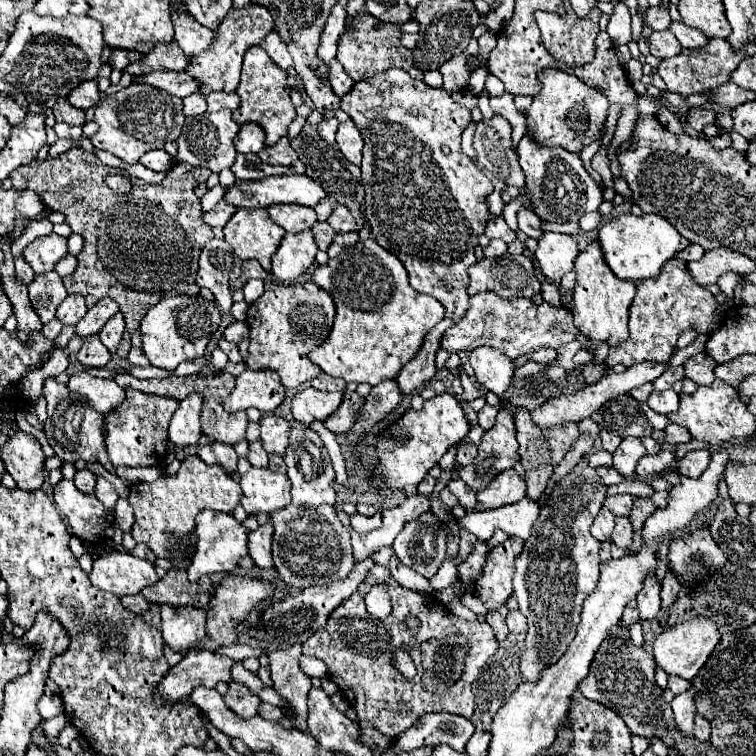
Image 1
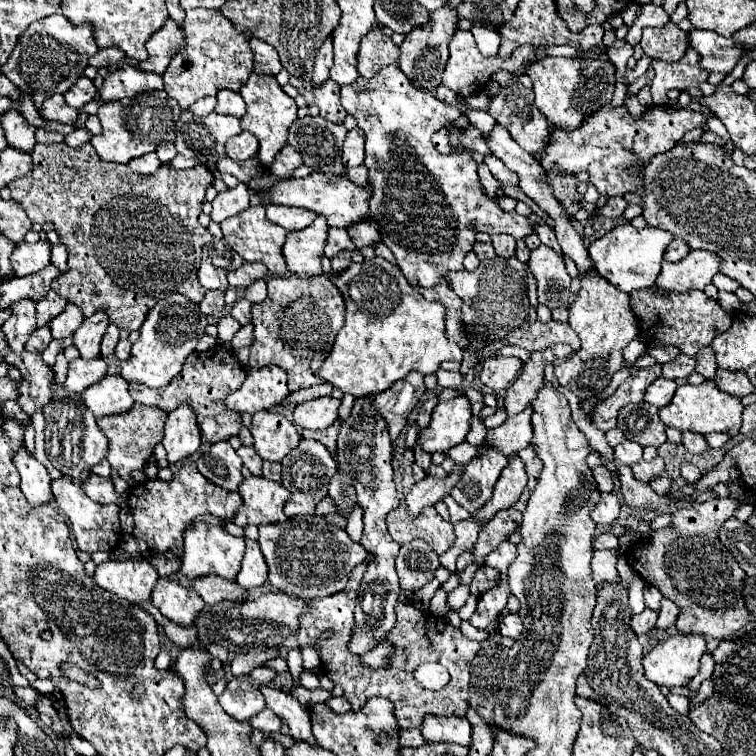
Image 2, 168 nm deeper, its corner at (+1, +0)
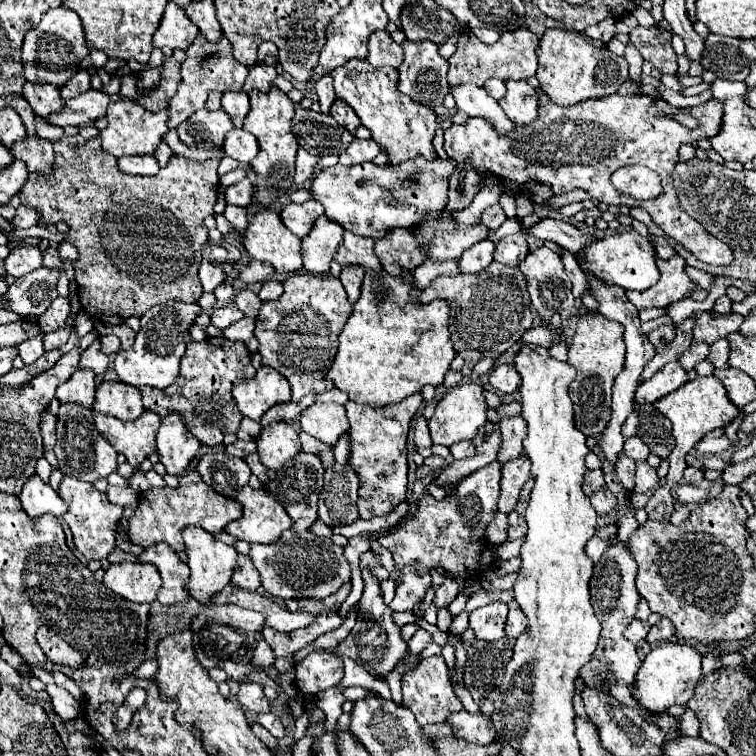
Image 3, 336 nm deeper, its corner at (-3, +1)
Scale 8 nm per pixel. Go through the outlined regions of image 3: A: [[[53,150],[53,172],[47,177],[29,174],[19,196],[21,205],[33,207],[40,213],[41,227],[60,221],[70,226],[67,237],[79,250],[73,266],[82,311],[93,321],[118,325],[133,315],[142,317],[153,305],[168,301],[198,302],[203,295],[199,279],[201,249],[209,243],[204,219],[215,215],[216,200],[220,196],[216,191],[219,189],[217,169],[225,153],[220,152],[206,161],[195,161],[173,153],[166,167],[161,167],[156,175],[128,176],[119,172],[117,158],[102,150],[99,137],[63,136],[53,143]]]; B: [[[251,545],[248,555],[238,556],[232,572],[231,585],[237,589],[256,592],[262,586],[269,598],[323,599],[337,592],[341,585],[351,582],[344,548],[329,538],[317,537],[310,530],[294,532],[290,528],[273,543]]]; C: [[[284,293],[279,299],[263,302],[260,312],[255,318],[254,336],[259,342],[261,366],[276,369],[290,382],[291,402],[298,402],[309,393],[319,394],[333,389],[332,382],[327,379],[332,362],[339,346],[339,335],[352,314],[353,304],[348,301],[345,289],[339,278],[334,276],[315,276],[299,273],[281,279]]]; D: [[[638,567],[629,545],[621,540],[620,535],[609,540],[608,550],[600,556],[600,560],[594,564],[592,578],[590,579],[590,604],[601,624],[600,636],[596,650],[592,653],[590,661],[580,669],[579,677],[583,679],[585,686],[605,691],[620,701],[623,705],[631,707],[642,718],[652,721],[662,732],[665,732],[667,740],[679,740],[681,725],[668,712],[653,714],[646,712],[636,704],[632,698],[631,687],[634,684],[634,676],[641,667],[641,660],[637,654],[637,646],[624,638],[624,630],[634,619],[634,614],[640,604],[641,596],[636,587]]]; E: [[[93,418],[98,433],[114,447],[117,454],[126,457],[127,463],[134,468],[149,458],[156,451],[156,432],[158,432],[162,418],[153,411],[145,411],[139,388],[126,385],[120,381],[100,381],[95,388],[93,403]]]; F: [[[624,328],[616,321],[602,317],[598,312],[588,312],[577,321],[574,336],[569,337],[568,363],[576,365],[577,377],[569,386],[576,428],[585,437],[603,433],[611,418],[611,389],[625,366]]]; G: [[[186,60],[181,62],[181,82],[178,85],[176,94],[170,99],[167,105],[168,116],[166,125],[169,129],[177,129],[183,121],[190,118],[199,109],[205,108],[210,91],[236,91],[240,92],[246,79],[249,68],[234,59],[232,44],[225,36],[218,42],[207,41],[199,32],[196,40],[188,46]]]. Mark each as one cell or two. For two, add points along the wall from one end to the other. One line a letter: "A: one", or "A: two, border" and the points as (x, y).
A: one
B: two, border (248, 555), (250, 562), (259, 575), (261, 585)
C: one
D: one
E: two, border (145, 411), (134, 420), (122, 420), (109, 414), (93, 412)
F: one
G: one

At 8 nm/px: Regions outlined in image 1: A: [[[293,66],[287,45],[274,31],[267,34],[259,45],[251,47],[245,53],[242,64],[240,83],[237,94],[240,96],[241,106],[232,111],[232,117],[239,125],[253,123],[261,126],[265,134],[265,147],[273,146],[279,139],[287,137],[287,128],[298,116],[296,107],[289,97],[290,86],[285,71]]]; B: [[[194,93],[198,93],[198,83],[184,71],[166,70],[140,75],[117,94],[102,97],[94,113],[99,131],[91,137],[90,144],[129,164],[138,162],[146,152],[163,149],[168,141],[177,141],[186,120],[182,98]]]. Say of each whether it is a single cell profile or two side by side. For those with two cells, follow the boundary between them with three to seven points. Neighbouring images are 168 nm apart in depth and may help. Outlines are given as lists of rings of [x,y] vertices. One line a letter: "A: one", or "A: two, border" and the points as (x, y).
A: two, border (259, 45), (267, 56), (284, 71)
B: two, border (134, 81), (138, 84), (152, 85), (181, 99)

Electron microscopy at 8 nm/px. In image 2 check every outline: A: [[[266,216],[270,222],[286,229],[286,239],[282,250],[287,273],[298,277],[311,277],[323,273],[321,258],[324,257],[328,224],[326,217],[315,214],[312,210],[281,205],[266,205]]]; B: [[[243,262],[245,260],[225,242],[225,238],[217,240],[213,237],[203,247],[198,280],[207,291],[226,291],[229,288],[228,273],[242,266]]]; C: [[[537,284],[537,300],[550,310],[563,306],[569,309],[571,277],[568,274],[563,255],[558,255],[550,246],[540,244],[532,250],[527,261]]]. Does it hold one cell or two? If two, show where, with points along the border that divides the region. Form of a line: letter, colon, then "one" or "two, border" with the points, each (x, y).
A: two, border (319, 215), (312, 223), (302, 229), (287, 231)
B: one
C: one

